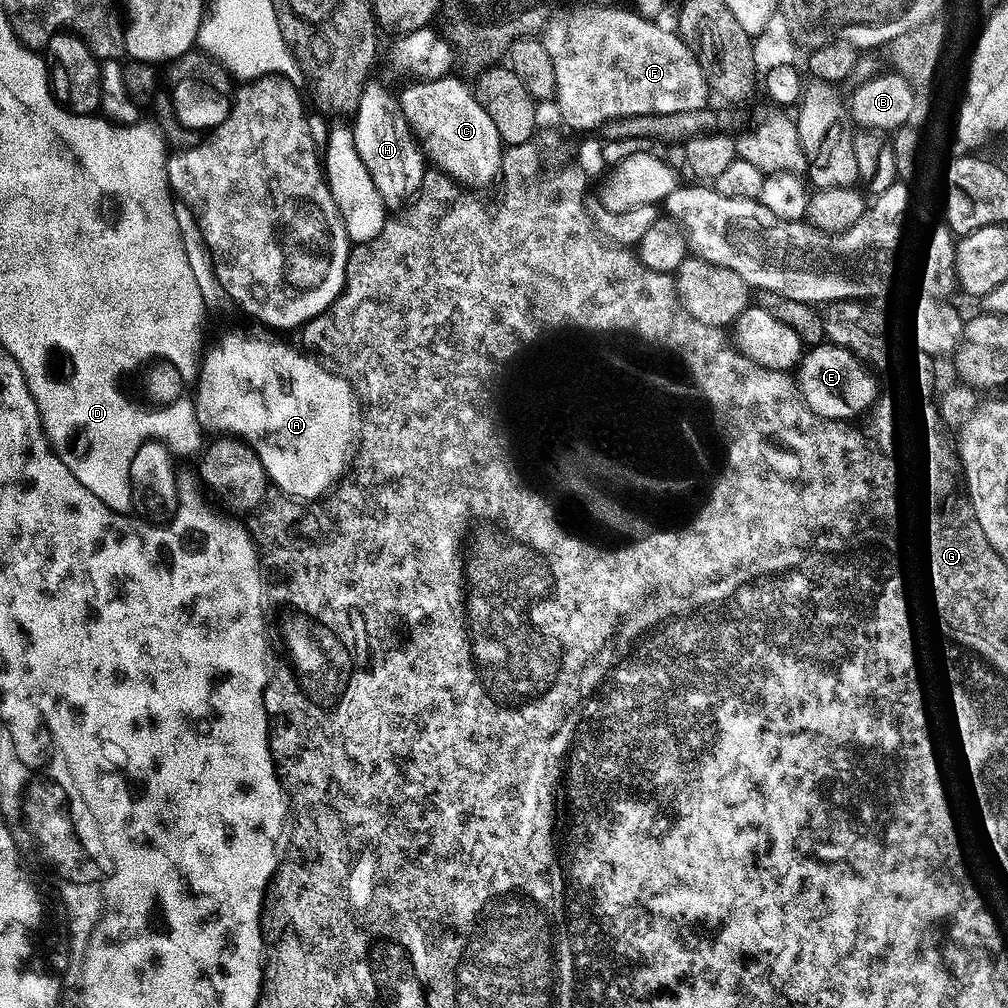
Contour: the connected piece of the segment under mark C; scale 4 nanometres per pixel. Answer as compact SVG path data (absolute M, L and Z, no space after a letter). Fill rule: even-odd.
M456 74L436 80L420 78L412 83L416 84L399 89L398 99L409 124L418 122L418 126L428 132L422 141L427 159L438 158L435 167L465 186L480 190L483 184L490 183L496 171L502 168L502 141L498 126L490 122L490 114L486 114L479 95L475 91L472 93Z

